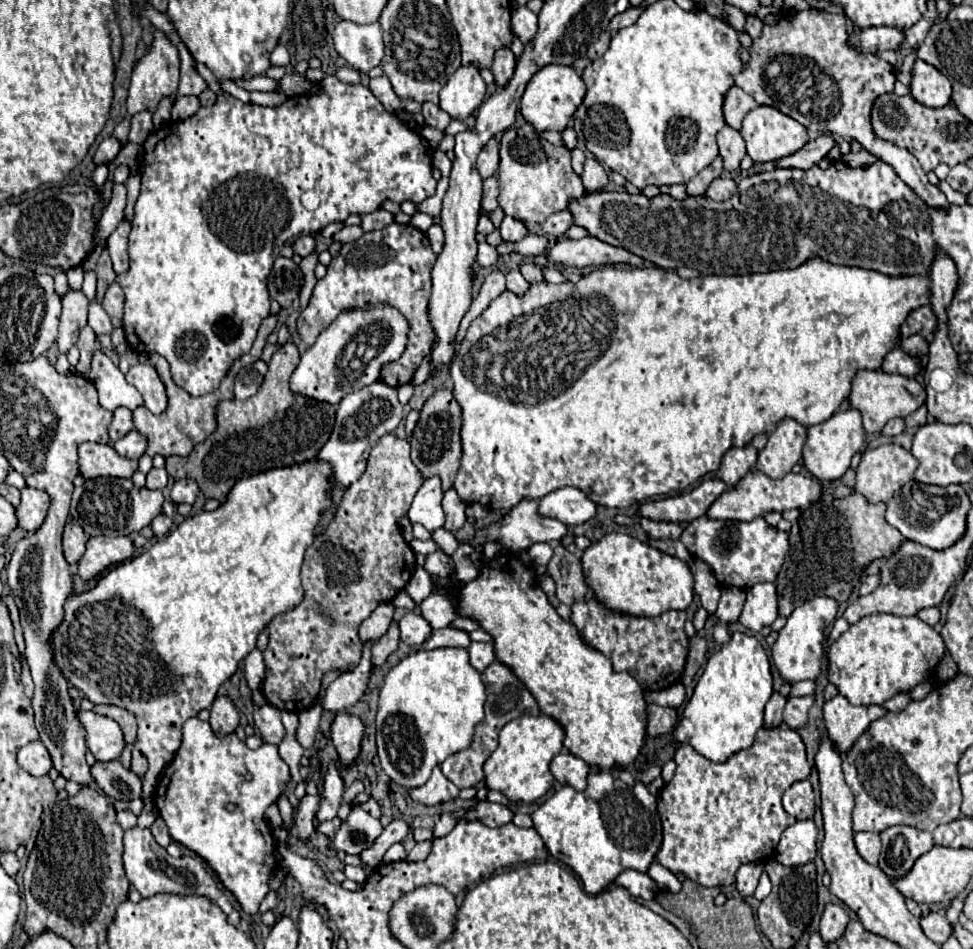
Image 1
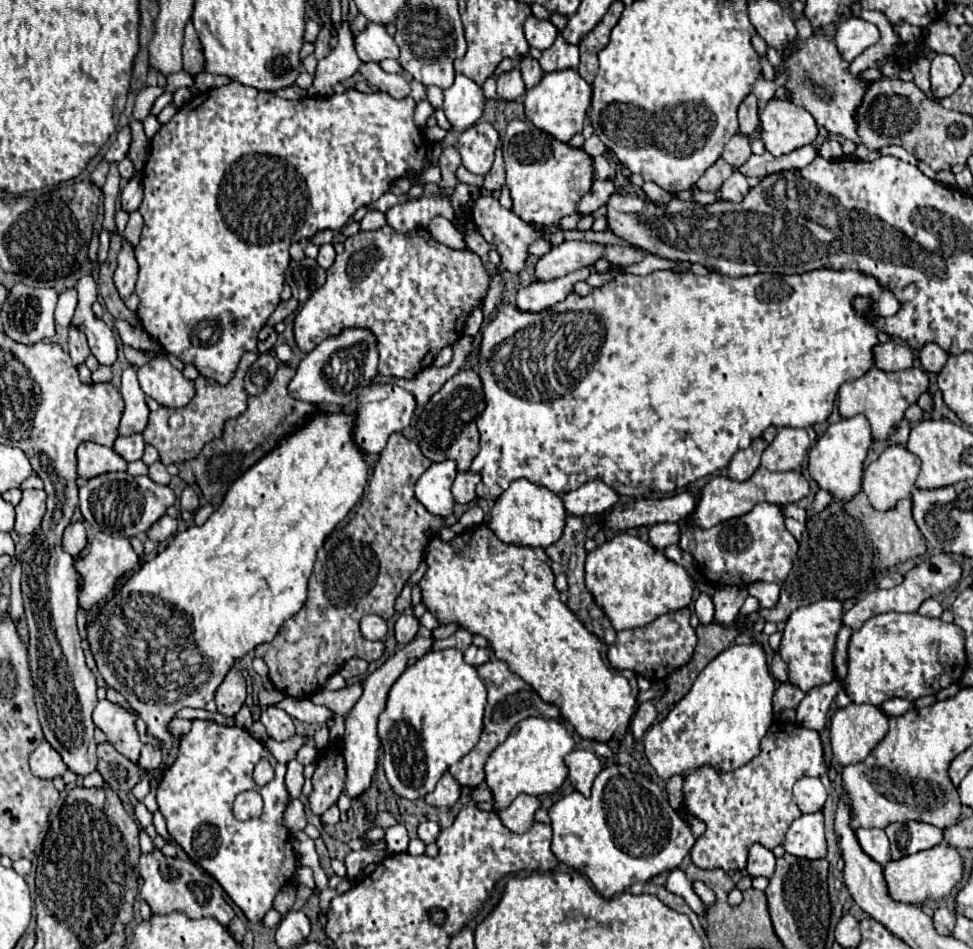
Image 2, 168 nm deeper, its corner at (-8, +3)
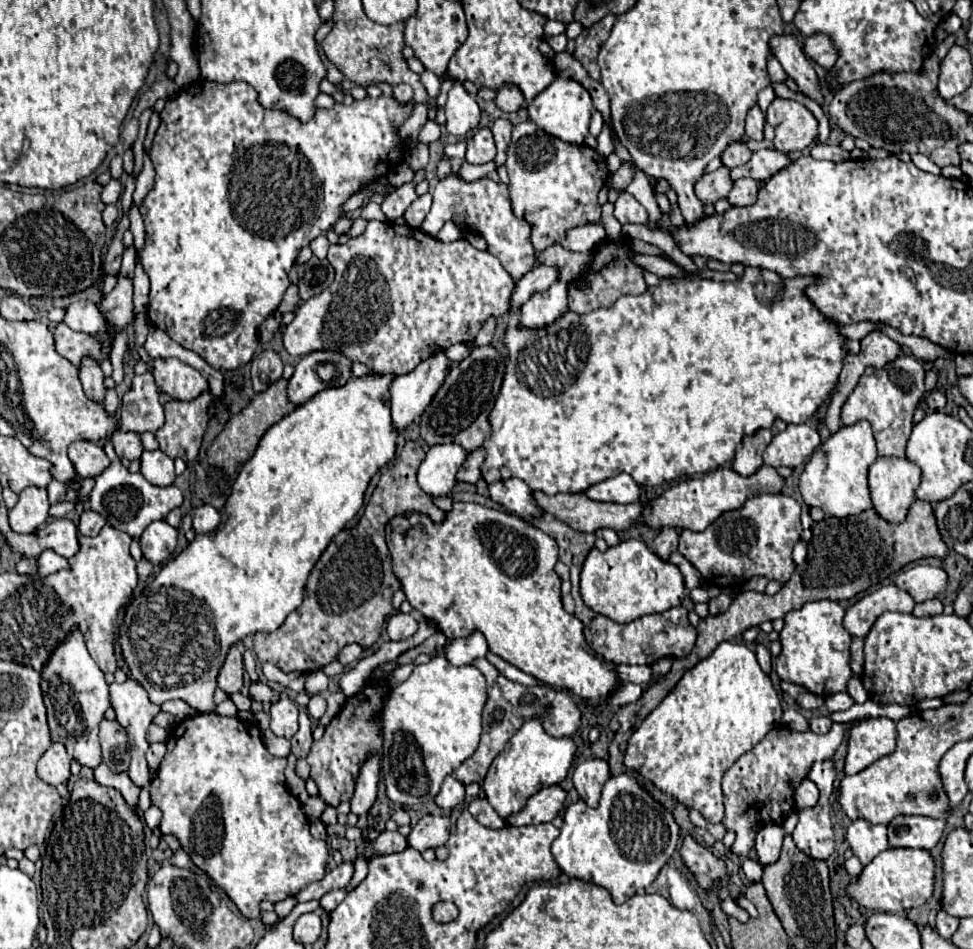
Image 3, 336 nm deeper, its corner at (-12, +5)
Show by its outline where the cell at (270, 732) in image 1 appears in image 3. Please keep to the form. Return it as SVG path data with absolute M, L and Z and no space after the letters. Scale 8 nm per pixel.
M281 693L281 699L271 705L269 717L271 717L271 731L277 737L291 739L299 729L299 725L297 725L297 705L289 699L287 693Z

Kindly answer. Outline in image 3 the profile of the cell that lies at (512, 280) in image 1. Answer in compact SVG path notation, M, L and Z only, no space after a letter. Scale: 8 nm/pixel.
M555 281L547 291L535 293L521 307L521 325L523 327L545 327L553 323L559 315L567 311L569 285L565 281Z

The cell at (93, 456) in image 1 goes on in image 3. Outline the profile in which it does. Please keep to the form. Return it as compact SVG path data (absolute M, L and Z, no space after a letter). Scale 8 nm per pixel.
M75 441L69 447L69 459L75 465L79 477L97 477L103 469L111 465L103 445L91 441Z

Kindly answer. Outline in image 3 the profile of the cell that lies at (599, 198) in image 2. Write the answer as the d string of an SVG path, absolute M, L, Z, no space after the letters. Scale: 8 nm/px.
M623 163L613 175L609 175L607 187L623 191L631 183L631 179L633 179L633 165L631 163Z

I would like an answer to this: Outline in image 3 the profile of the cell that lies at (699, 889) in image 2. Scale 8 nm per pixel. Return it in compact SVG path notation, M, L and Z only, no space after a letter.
M723 899L721 901L721 909L723 909L723 913L727 913L727 915L731 915L731 917L737 917L737 919L741 919L741 921L747 921L747 911L745 909L741 909L735 901L731 901L731 899Z

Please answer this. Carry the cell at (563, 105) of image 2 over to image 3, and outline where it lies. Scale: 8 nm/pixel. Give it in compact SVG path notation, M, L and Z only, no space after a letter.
M555 77L555 81L529 103L527 111L529 119L549 135L567 143L583 143L583 139L589 135L589 117L593 111L593 101L589 91L575 79Z

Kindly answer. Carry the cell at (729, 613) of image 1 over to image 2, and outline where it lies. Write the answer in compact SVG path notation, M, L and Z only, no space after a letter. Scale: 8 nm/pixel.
M717 587L713 593L713 603L715 603L715 621L721 625L729 625L735 621L739 615L743 601L747 597L745 587Z

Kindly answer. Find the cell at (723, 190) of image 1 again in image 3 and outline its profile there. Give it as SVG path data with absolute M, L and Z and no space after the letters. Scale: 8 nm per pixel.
M737 179L737 181L733 183L733 189L731 189L727 201L729 201L731 205L741 205L741 207L745 207L745 205L755 203L757 191L759 191L759 185L757 185L753 179Z

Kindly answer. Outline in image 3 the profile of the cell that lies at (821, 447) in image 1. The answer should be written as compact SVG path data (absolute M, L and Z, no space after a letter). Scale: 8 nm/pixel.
M859 421L855 425L843 425L833 433L821 447L813 453L805 471L799 477L799 489L803 501L809 507L821 507L833 517L847 517L861 513L871 507L869 487L867 487L867 469L877 459L875 439L869 421Z

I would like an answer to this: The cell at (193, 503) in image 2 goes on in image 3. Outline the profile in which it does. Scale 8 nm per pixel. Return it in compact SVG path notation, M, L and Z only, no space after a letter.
M199 505L191 511L191 517L193 517L193 529L195 533L211 533L217 529L221 517L219 517L219 511L211 505Z

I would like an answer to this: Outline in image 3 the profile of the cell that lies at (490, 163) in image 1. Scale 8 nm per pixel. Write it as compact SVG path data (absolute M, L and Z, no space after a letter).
M487 127L475 129L473 135L467 141L467 163L473 165L483 165L495 159L495 143L493 143L493 133Z

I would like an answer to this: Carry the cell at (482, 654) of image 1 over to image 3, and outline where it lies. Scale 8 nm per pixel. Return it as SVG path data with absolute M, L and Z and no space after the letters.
M475 633L467 639L453 639L445 645L445 657L455 665L469 665L479 657L485 657L489 651L487 641L481 633Z

